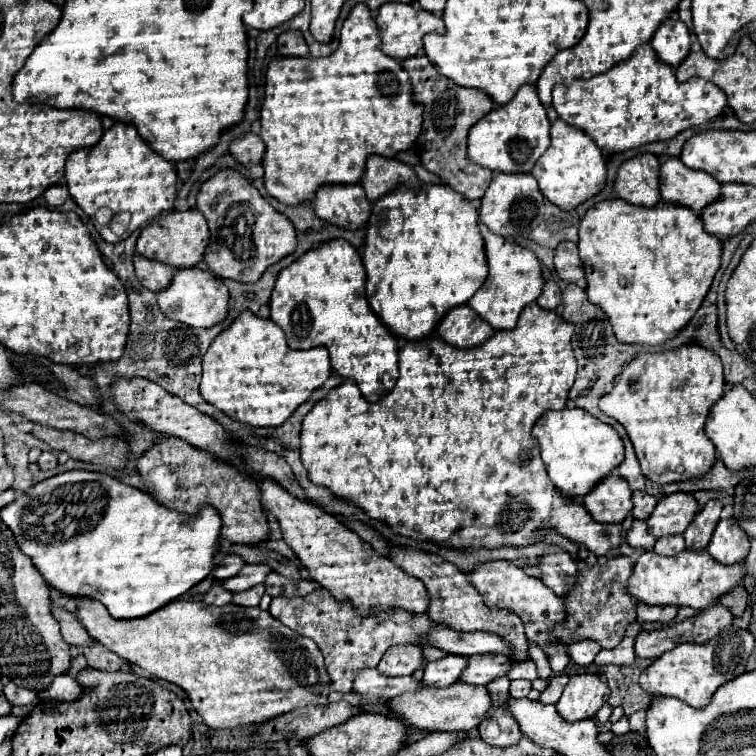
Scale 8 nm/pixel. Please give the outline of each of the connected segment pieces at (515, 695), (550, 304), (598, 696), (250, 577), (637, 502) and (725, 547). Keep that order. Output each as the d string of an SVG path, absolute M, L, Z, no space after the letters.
M518 679L518 681L512 681L512 685L510 685L510 695L512 695L512 699L522 699L522 697L528 695L530 689L532 689L532 687L530 687L530 681Z
M546 281L544 291L542 291L542 295L538 297L536 303L538 303L542 309L554 311L554 309L562 303L562 291L560 291L560 287L558 287L554 281Z
M574 675L556 703L556 711L564 717L564 721L592 719L596 711L608 701L608 697L610 689L598 675Z
M244 565L244 569L240 569L240 573L236 577L230 577L222 585L224 585L224 589L230 589L232 593L240 593L240 591L250 589L252 585L264 583L264 579L270 571L272 569L268 565Z
M636 491L634 493L634 497L632 497L632 501L634 501L634 509L632 509L632 517L634 519L642 519L642 521L646 521L650 515L652 515L652 511L654 511L654 507L656 507L656 497L652 497L652 495L648 495L648 493L642 493L642 491Z
M722 519L712 535L708 553L722 565L744 563L748 557L750 539L734 519Z

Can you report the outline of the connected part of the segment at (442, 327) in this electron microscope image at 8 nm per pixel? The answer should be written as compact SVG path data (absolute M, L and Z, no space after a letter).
M460 305L440 321L436 333L454 347L476 347L488 341L494 329L468 305Z

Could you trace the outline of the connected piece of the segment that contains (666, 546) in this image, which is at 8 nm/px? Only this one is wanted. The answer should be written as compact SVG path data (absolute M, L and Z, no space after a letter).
M668 535L668 537L662 537L656 541L654 545L654 551L658 555L678 555L680 551L684 551L686 545L684 545L684 537L682 535Z

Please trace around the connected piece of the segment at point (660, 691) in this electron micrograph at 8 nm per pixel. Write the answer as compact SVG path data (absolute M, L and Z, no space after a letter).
M728 627L720 631L708 645L696 645L696 643L682 643L676 645L672 651L664 653L660 659L656 659L646 671L640 675L640 687L650 697L676 697L690 707L704 707L712 699L712 693L734 677L742 675L746 671L748 655L752 653L754 637L748 629L740 627Z

